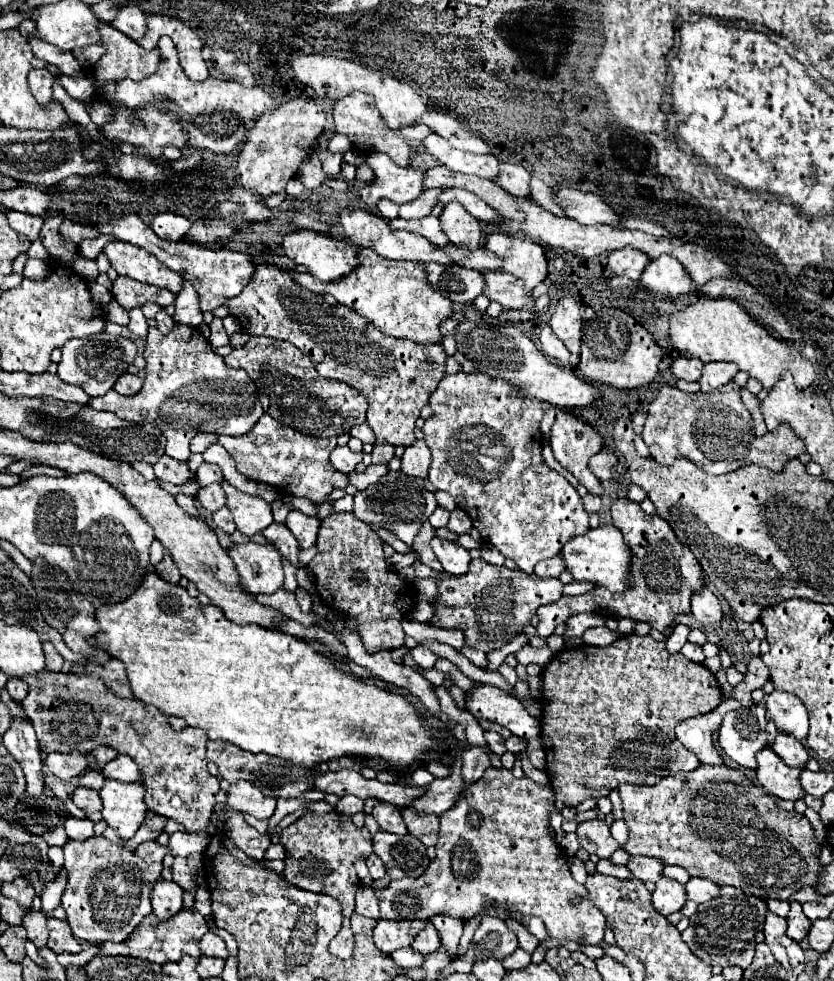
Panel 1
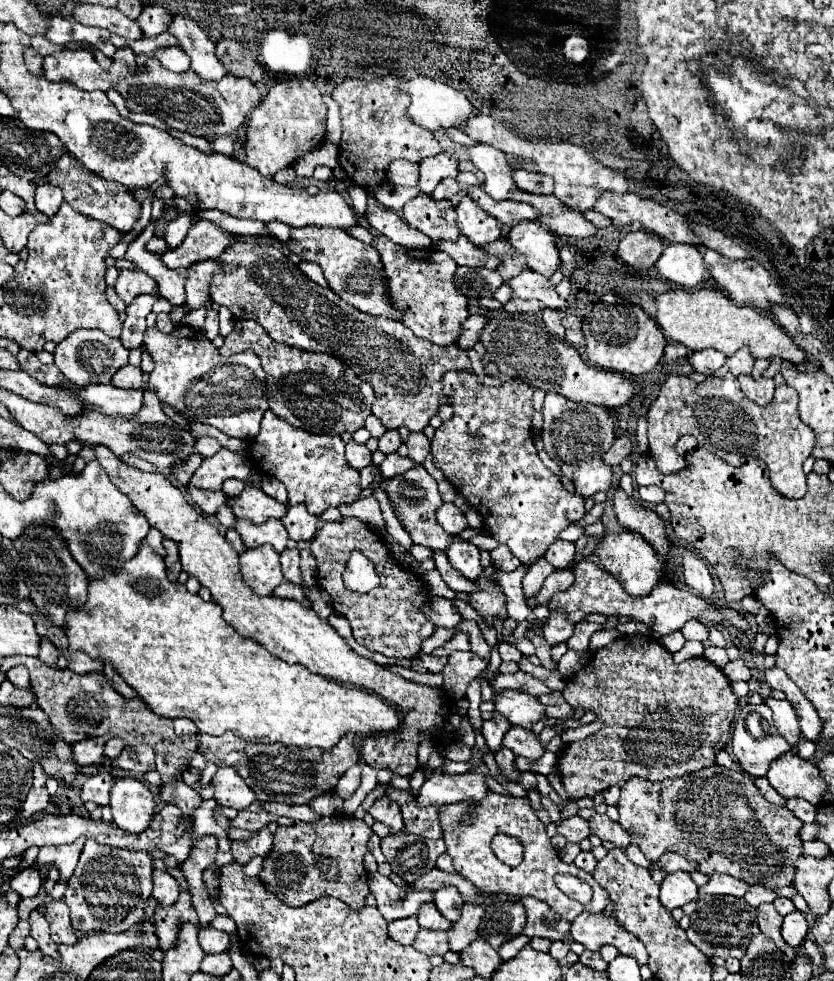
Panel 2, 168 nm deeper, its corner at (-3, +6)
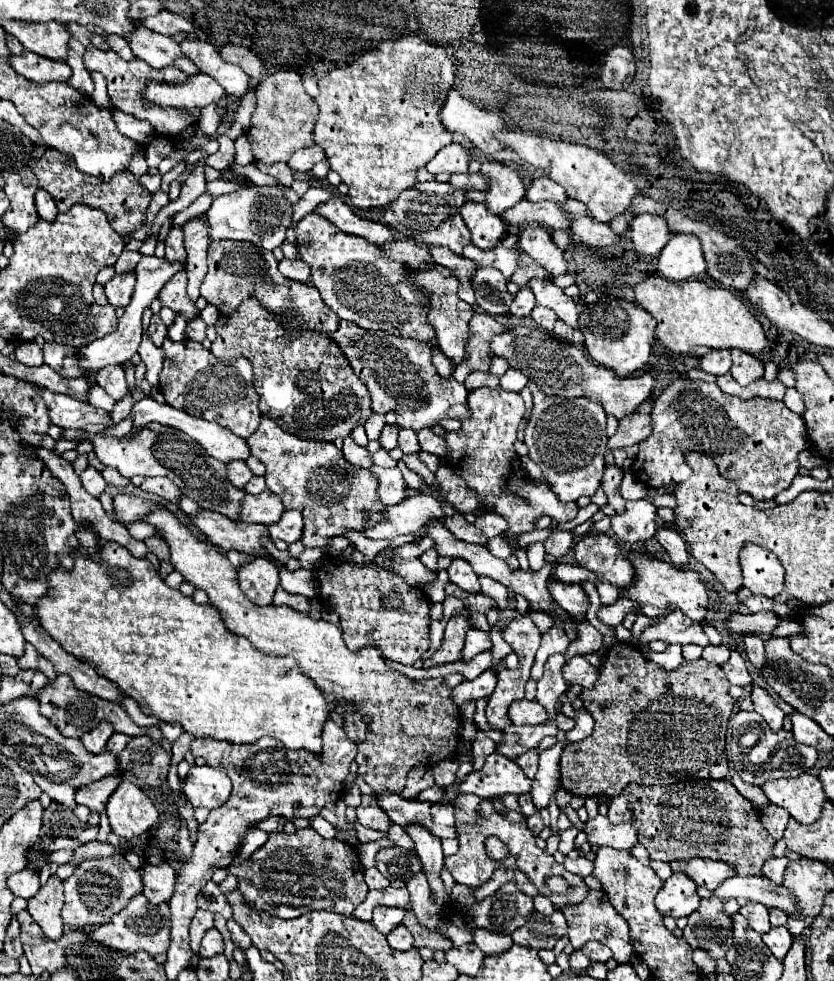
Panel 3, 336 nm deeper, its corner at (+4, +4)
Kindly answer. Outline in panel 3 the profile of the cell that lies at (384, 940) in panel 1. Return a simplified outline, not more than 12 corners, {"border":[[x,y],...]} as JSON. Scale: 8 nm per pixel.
{"border":[[405,926],[387,934],[391,948],[401,952],[413,948],[413,936]]}

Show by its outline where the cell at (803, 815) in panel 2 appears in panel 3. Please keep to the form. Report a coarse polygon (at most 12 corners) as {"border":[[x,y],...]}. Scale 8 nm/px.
{"border":[[775,804],[761,810],[761,822],[773,840],[783,838],[789,814]]}

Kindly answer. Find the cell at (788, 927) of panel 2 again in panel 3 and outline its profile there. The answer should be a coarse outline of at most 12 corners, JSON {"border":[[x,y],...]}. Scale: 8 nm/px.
{"border":[[785,926],[761,936],[779,960],[785,958],[793,936]]}

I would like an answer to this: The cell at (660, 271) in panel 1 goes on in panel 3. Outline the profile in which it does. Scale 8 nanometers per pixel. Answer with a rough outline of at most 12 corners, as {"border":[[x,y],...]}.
{"border":[[673,234],[657,272],[683,282],[705,272],[695,234]]}

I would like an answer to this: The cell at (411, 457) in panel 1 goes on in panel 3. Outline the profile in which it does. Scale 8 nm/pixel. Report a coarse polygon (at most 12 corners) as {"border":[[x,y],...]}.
{"border":[[415,430],[399,432],[399,448],[403,454],[419,452]]}

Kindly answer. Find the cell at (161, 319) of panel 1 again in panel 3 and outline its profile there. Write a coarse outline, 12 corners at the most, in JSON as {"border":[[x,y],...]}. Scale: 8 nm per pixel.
{"border":[[153,314],[147,332],[155,346],[167,338],[167,326]]}

